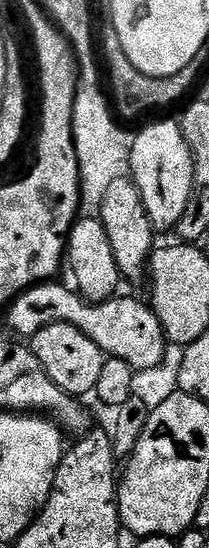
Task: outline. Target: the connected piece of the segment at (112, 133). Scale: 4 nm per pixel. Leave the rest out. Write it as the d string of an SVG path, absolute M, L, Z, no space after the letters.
M98 64L93 66L92 74L78 74L78 93L72 121L79 162L81 211L86 214L99 211L107 188L120 176L119 169L121 166L123 168L131 154L131 135L116 124L115 115L109 107L106 108L98 90L99 76Z

